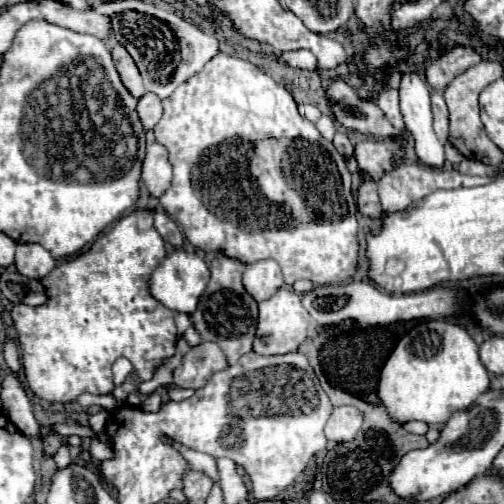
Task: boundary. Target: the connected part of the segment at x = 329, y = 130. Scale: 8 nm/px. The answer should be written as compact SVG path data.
M323 115L321 119L317 119L315 127L319 129L319 133L321 133L327 141L333 141L333 135L335 135L335 123L333 123L331 117L325 117L325 115Z

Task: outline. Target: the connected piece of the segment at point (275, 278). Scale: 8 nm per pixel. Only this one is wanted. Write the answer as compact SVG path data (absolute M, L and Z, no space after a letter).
M265 259L265 261L257 261L257 263L251 263L245 267L243 285L245 285L247 293L259 303L259 301L265 301L267 297L271 297L285 283L283 283L279 265L271 259Z

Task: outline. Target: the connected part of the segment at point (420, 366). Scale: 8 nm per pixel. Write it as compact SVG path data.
M421 321L401 337L385 361L377 395L397 423L425 421L427 425L445 425L451 413L469 409L489 385L491 377L479 361L479 347L463 327L447 321Z

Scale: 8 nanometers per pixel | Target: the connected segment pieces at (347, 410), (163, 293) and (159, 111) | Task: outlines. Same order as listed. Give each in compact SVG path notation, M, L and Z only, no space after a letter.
M335 407L325 425L325 437L335 443L351 441L361 429L361 421L363 415L357 407Z
M177 249L177 251L167 253L167 257L159 263L155 273L151 275L149 293L171 311L193 313L203 289L207 287L207 281L209 281L209 267L205 265L205 261L195 253L189 253L185 249Z
M145 93L139 103L137 103L137 113L141 117L141 123L145 127L145 131L153 129L161 115L163 115L163 107L161 107L161 99L155 95L155 93Z

